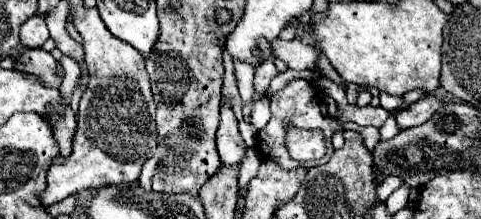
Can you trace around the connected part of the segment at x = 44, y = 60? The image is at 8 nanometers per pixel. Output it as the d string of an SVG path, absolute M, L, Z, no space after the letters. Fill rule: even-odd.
M27 49L19 59L17 59L17 69L23 71L23 73L31 73L31 75L37 75L47 87L53 87L53 89L59 89L61 83L63 83L63 77L57 75L57 67L59 67L59 61L43 51L43 49Z

